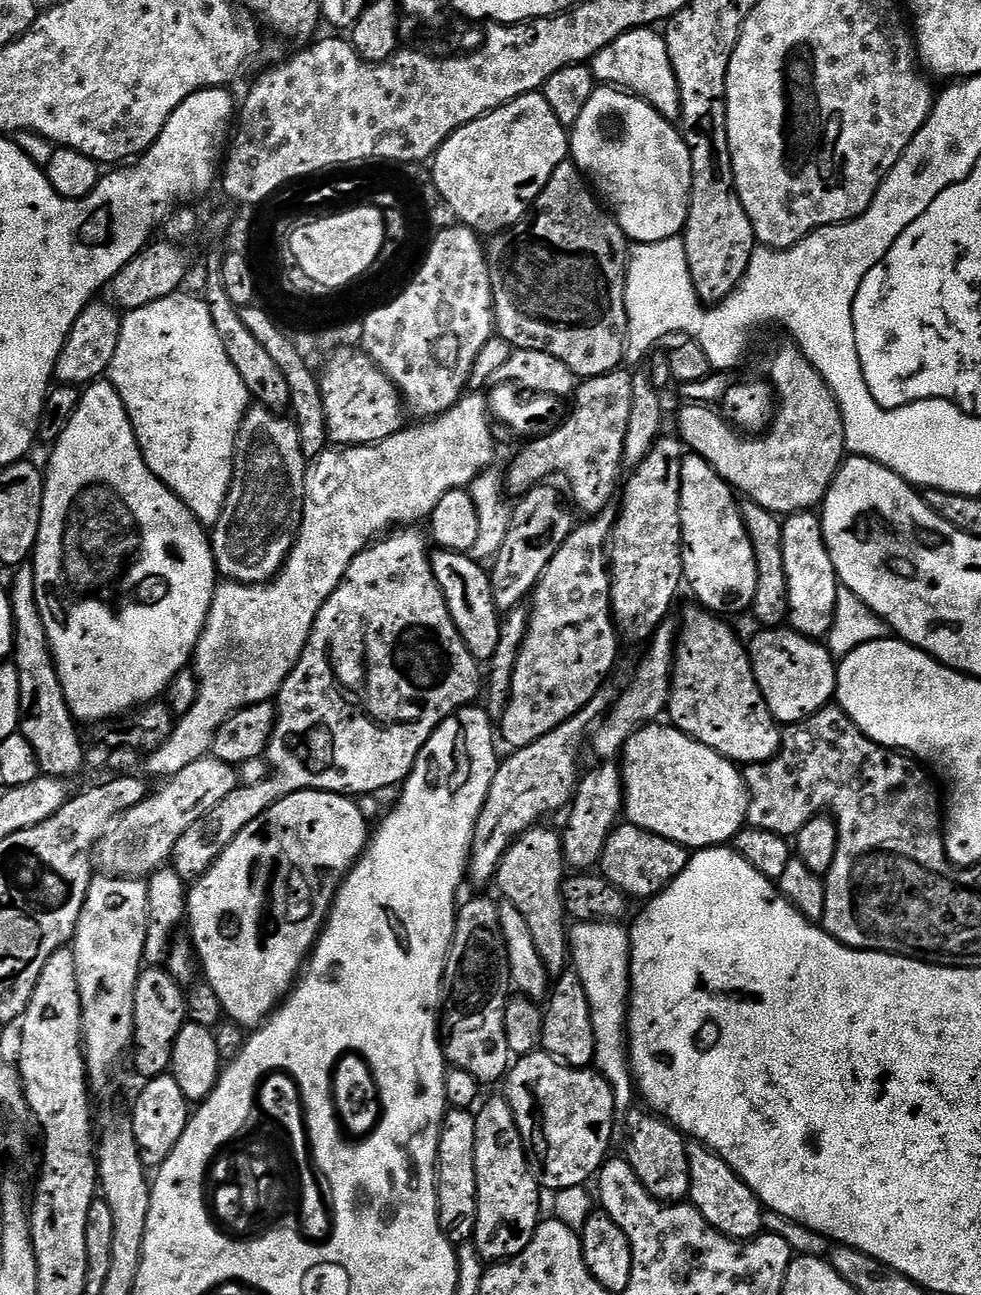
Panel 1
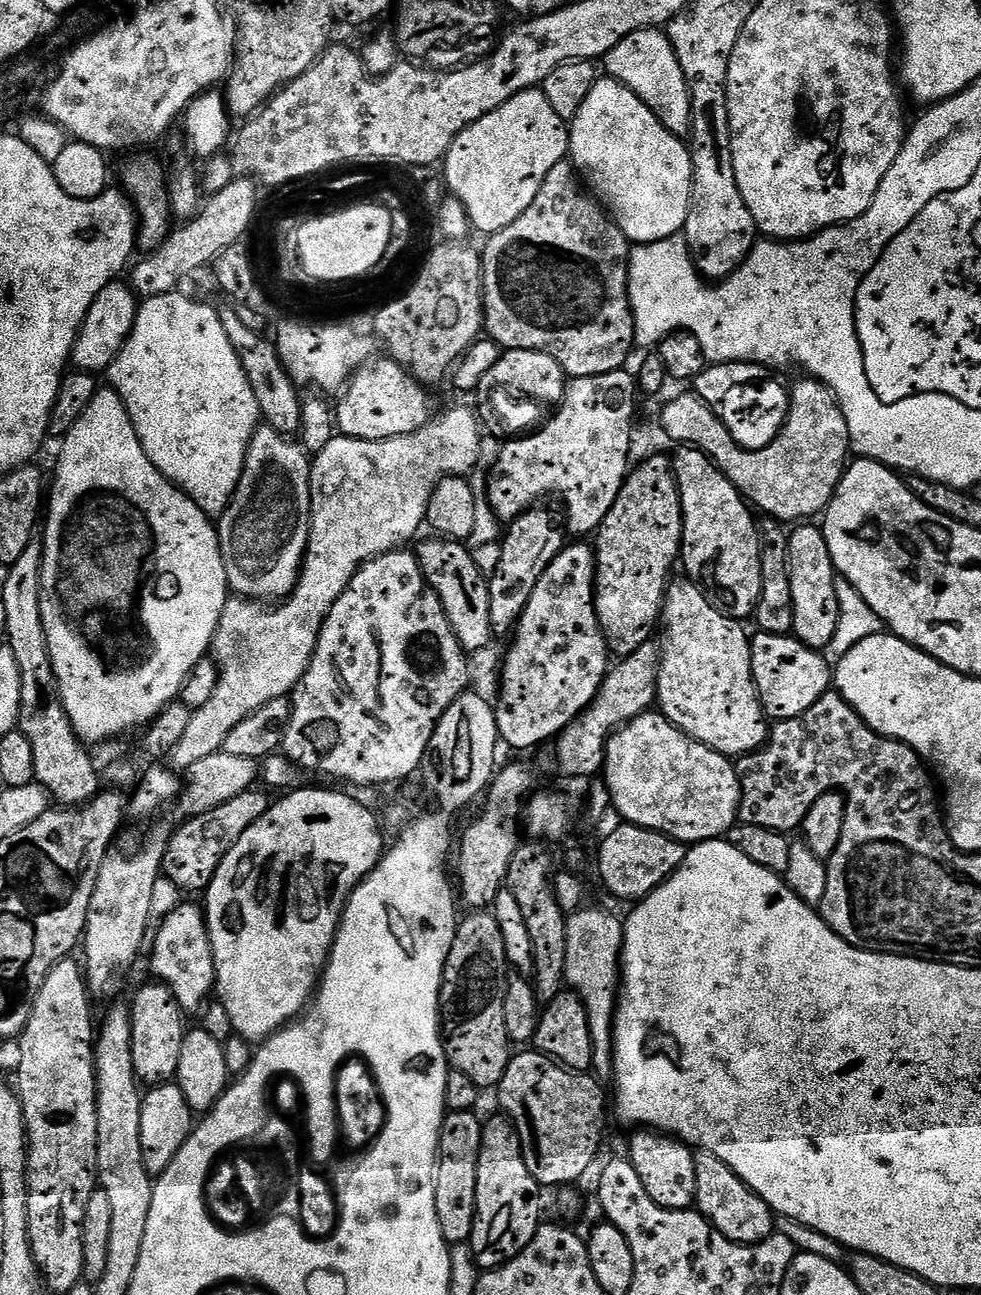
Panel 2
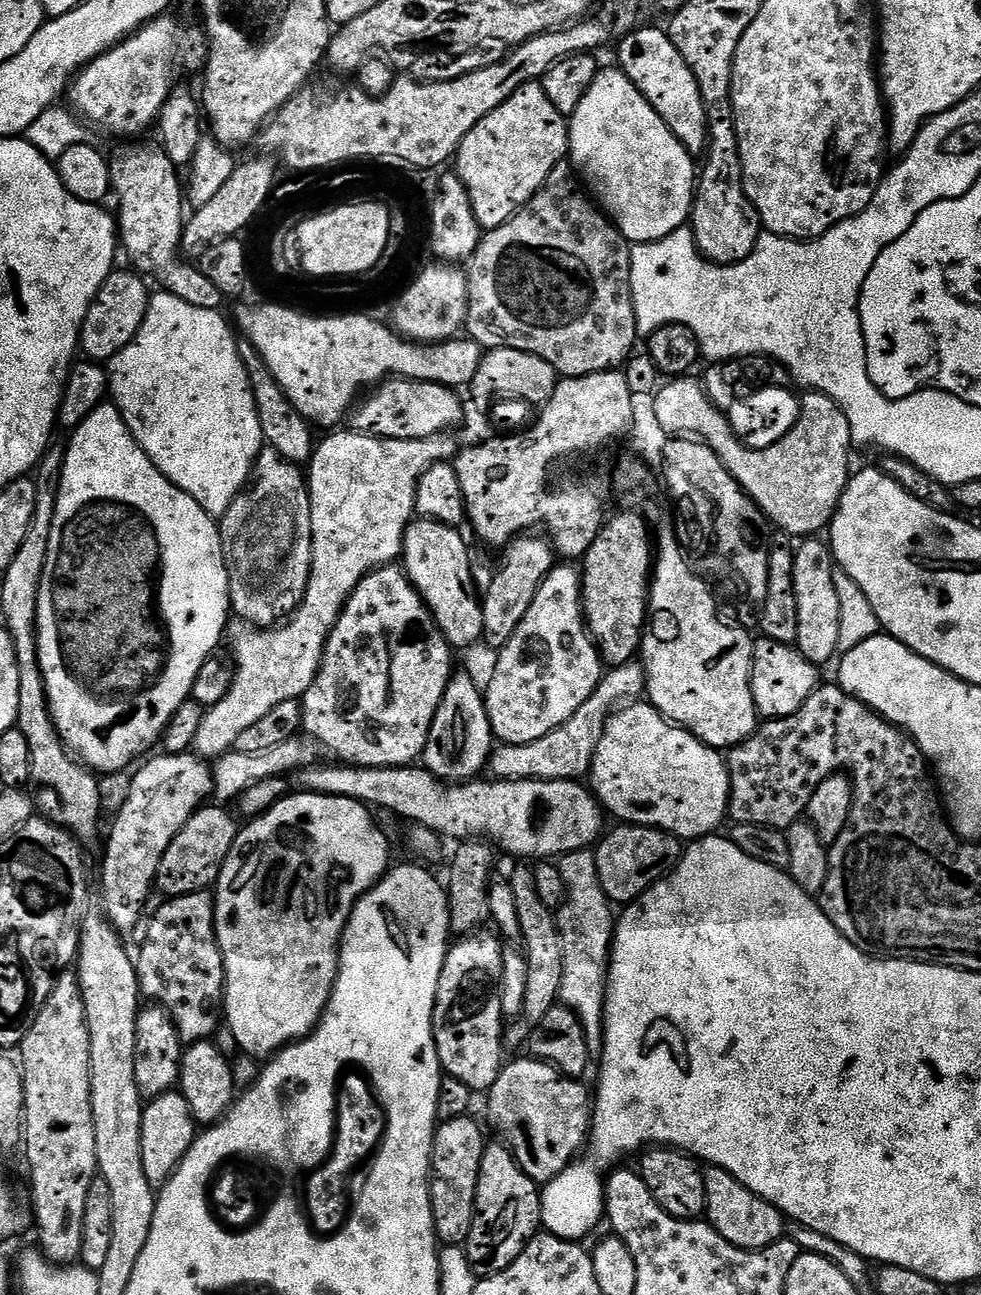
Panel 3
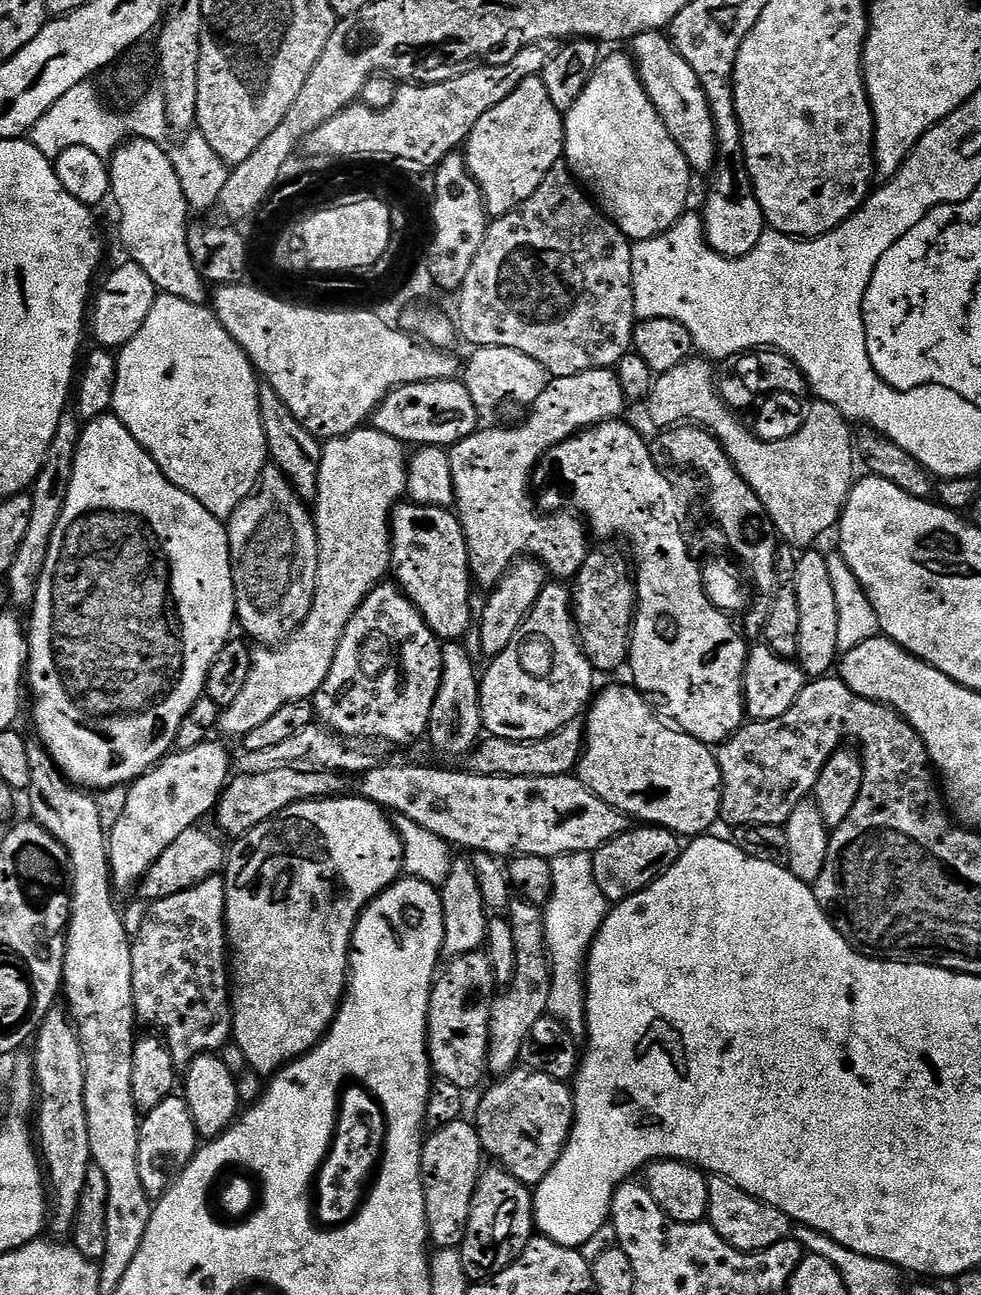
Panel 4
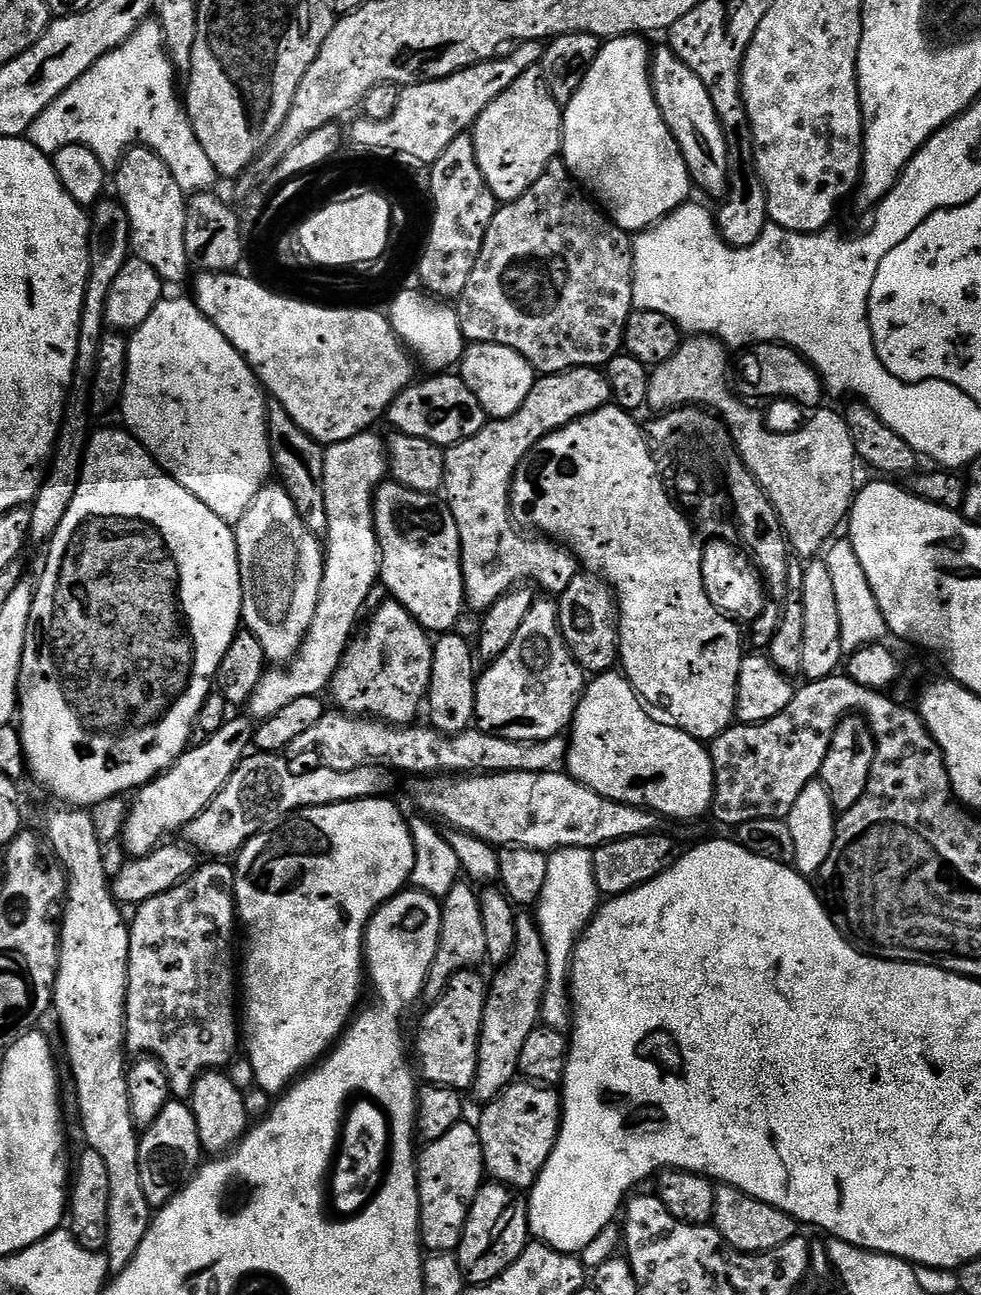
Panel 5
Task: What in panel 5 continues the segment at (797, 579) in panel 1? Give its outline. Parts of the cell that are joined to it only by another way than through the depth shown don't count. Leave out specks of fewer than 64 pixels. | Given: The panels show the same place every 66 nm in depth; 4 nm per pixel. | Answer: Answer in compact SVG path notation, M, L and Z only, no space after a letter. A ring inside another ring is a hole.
M812 558L804 564L802 578L802 662L800 672L805 681L821 680L833 675L841 667L846 653L842 650L838 604L834 602L834 586L830 586L830 572L823 559Z

